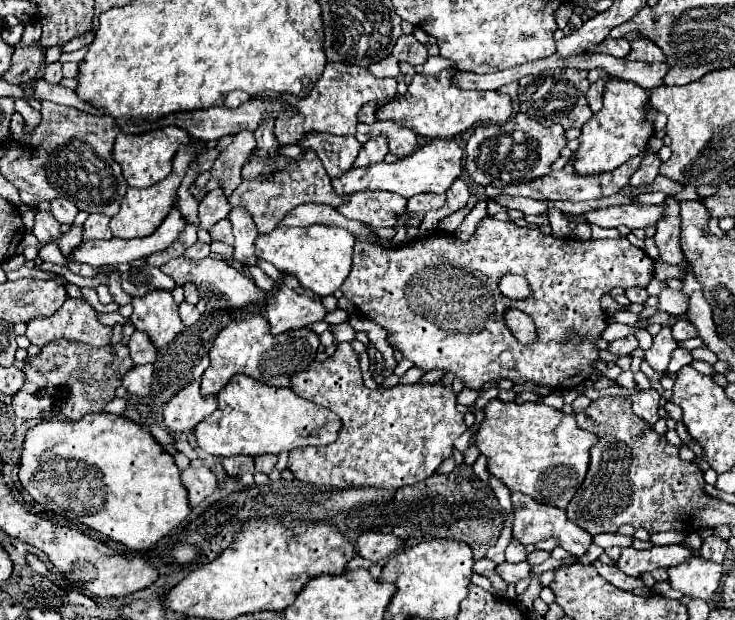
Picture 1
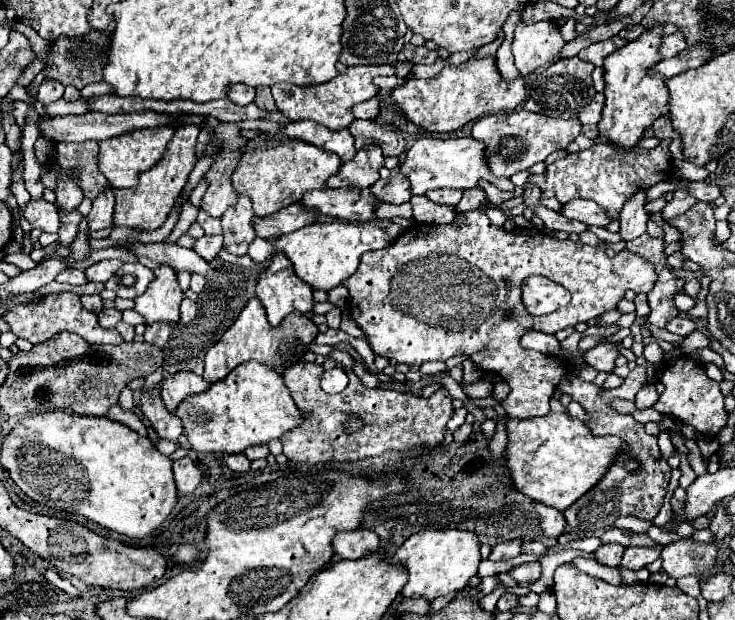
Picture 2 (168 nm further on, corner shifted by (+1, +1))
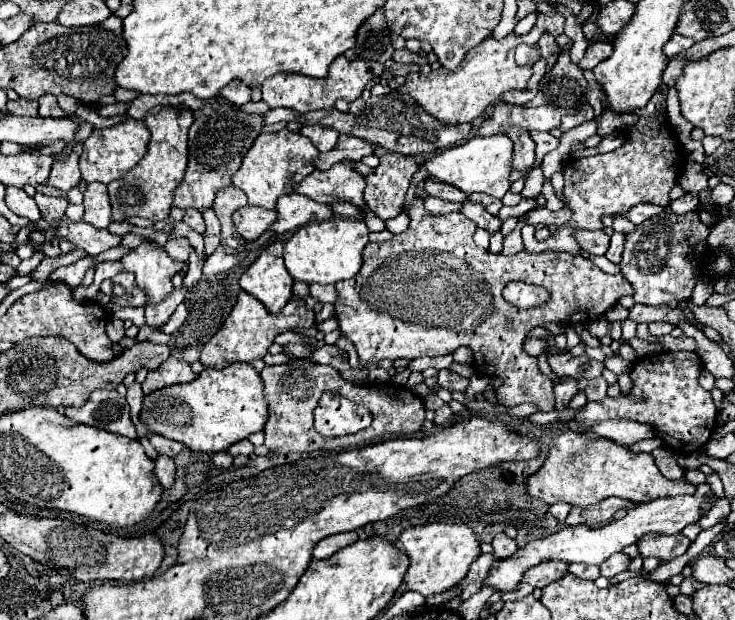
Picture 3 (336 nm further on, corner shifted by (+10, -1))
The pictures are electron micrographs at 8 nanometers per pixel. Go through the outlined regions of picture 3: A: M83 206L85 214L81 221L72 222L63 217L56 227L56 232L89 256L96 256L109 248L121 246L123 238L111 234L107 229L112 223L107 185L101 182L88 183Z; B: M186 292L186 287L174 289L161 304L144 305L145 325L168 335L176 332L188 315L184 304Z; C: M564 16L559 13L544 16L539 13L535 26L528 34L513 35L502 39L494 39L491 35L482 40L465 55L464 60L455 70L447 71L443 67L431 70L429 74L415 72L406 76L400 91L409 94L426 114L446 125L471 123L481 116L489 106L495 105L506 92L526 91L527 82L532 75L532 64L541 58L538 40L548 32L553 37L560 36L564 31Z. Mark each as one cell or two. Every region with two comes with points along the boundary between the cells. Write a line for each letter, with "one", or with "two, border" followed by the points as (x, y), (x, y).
A: two, border (82, 219), (95, 227), (106, 229)
B: two, border (183, 303), (180, 303), (174, 309), (161, 327), (162, 330)
C: two, border (536, 44), (522, 42), (514, 50), (514, 59), (522, 66), (531, 67)

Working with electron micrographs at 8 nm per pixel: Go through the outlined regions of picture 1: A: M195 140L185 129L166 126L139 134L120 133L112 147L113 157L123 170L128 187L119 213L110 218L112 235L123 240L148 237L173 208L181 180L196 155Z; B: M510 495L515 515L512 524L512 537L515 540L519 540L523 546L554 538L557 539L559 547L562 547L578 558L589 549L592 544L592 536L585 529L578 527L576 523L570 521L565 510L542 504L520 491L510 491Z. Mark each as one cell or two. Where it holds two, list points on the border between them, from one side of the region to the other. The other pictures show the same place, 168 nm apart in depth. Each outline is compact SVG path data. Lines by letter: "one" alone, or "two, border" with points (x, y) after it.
A: two, border (194, 143), (184, 144), (173, 155), (170, 173), (167, 176), (149, 186), (130, 187)
B: one

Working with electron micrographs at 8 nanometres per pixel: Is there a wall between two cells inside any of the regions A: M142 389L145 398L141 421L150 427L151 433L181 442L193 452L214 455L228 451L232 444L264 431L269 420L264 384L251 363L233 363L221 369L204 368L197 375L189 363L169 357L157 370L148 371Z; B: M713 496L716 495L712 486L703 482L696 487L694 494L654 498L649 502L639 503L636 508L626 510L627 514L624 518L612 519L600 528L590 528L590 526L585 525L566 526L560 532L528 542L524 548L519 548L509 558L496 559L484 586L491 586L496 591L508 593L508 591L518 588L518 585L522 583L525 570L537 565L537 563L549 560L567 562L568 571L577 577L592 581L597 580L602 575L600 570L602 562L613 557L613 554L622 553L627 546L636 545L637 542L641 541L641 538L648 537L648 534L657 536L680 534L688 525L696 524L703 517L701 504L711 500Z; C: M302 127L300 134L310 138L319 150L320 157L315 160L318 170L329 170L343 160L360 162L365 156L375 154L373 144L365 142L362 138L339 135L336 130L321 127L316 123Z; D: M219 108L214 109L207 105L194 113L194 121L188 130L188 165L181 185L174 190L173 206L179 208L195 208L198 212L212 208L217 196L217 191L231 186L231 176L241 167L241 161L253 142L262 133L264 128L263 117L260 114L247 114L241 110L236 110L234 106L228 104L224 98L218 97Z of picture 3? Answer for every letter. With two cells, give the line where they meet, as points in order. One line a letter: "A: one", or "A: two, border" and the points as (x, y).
A: two, border (198, 375), (187, 383), (178, 383), (156, 389), (145, 396)
B: two, border (568, 563), (579, 562), (599, 565)
C: two, border (340, 135), (333, 149), (320, 153)
D: one

